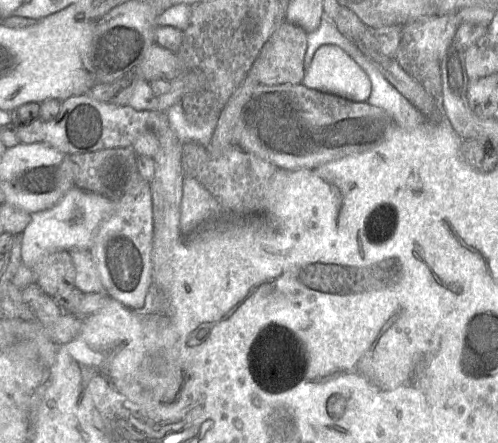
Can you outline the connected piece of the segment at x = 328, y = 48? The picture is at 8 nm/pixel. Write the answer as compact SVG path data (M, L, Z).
M325 44L318 48L301 83L308 88L356 102L367 101L372 90L366 72L335 44Z

